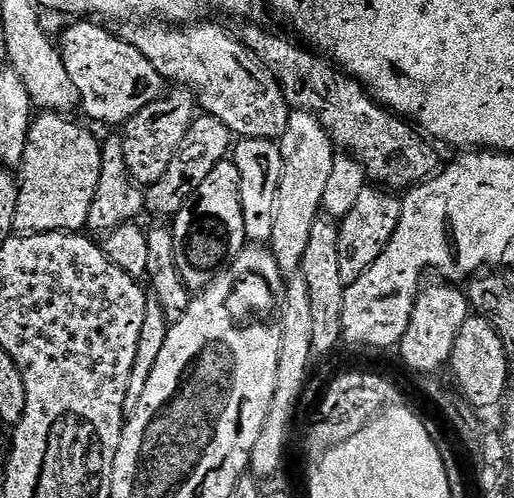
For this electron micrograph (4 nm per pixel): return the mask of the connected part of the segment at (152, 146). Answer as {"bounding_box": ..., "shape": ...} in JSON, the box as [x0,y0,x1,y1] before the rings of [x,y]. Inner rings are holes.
{"bounding_box":[120,86,196,186],"shape":[[[186,86],[171,88],[174,88],[171,92],[163,91],[150,99],[131,120],[126,121],[120,132],[128,170],[142,186],[154,184],[164,174],[164,170],[168,170],[172,158],[186,143],[186,135],[196,115],[196,97],[193,91]]]}

